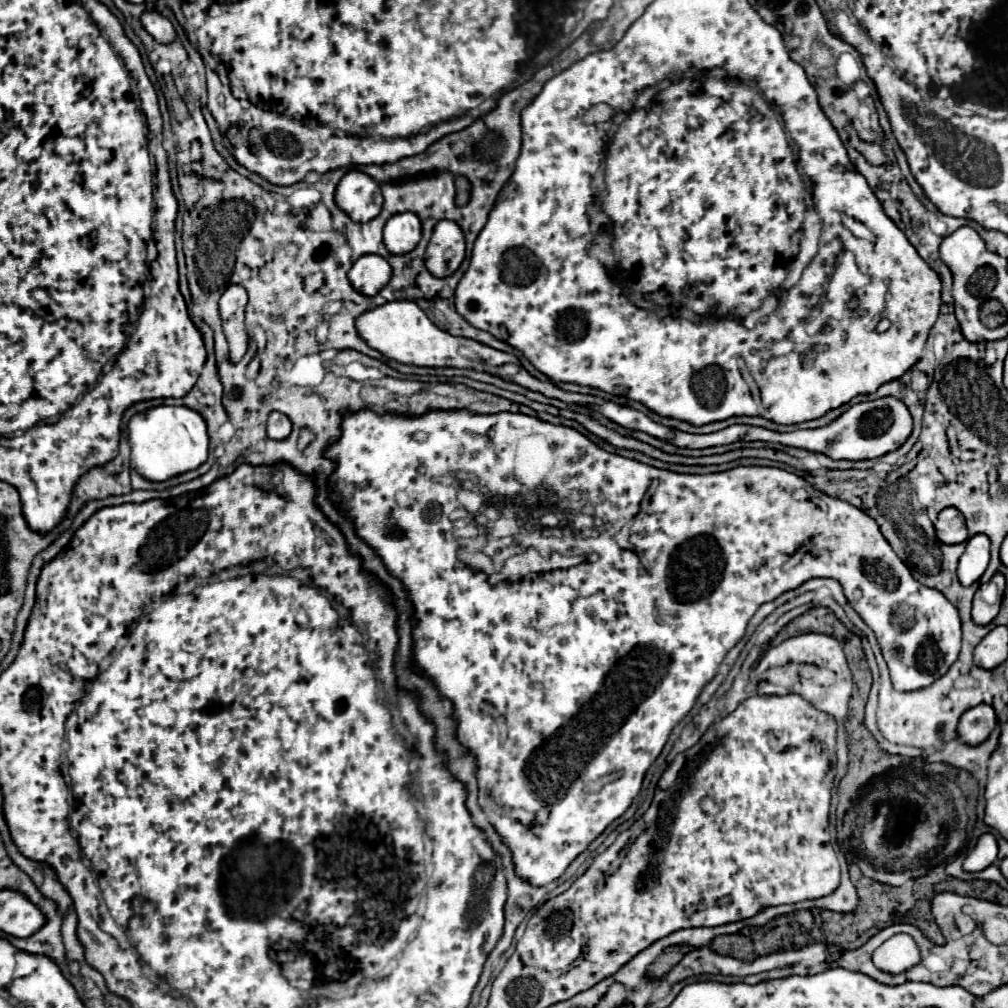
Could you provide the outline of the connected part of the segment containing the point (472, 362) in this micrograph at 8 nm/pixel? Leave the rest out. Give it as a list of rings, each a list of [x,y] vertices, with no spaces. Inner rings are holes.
[[[393,300],[393,302],[381,304],[373,310],[367,310],[365,314],[361,314],[355,320],[355,326],[357,326],[359,336],[371,348],[379,350],[381,354],[385,354],[387,358],[393,358],[397,362],[415,364],[415,366],[435,366],[435,368],[443,368],[443,366],[473,368],[473,370],[479,370],[479,372],[487,372],[487,368],[489,368],[491,374],[507,378],[507,380],[511,380],[511,382],[515,382],[523,388],[529,388],[529,390],[541,392],[549,398],[559,398],[559,400],[567,402],[567,392],[563,392],[563,390],[557,392],[557,386],[553,386],[551,382],[541,382],[541,380],[533,378],[519,364],[517,356],[495,350],[495,348],[485,346],[481,342],[473,342],[469,338],[451,336],[445,330],[439,330],[413,300]]]

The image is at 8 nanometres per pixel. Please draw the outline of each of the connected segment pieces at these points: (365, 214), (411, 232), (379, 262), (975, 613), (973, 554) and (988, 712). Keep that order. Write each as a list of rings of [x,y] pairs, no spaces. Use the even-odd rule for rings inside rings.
[[[357,170],[343,174],[335,188],[335,204],[353,220],[369,222],[383,208],[383,196],[377,182]]]
[[[413,212],[395,214],[383,228],[383,242],[391,254],[411,252],[421,238],[421,222]]]
[[[365,254],[351,266],[347,278],[357,292],[365,296],[375,296],[389,282],[391,266],[383,256]]]
[[[981,592],[975,594],[973,598],[973,610],[971,610],[971,616],[973,616],[973,622],[977,624],[989,624],[999,612],[999,604],[987,604],[981,600]]]
[[[977,534],[967,540],[967,548],[959,558],[957,568],[959,582],[963,586],[975,584],[983,576],[987,564],[989,564],[989,538],[985,534]]]
[[[979,704],[963,712],[963,716],[959,718],[957,738],[967,746],[977,746],[991,734],[995,724],[997,724],[995,710],[989,704]]]

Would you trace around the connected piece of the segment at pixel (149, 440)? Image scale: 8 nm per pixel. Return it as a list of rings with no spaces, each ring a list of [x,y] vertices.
[[[157,406],[139,412],[129,420],[129,444],[133,470],[151,482],[163,482],[183,472],[195,470],[207,460],[207,424],[201,414],[187,406]]]

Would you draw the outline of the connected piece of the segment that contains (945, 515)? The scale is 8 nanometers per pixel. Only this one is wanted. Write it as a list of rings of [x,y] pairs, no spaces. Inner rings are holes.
[[[953,506],[939,512],[939,520],[935,524],[935,530],[937,530],[937,538],[945,544],[961,544],[969,538],[965,518]]]

